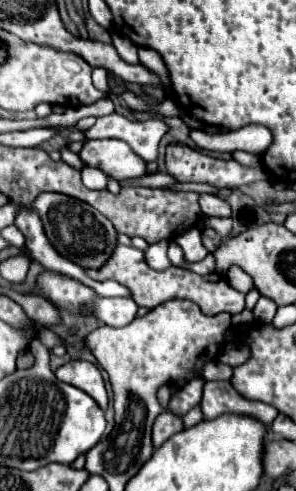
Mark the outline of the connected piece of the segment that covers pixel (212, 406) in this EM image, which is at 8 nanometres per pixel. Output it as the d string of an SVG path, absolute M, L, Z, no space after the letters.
M207 382L203 388L203 400L201 400L201 410L205 414L205 420L213 420L221 414L247 414L259 418L263 424L271 424L275 416L279 414L277 408L267 406L257 400L247 400L243 398L231 382Z

